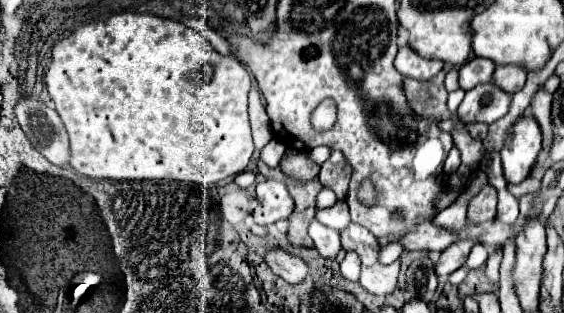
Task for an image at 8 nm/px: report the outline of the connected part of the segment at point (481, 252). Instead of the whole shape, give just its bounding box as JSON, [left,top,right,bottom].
[466,245,488,269]

